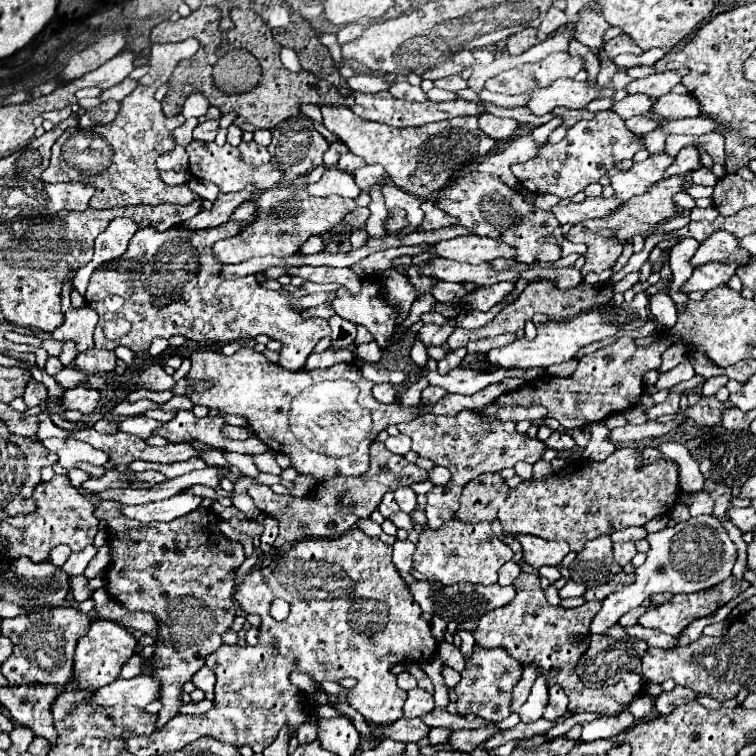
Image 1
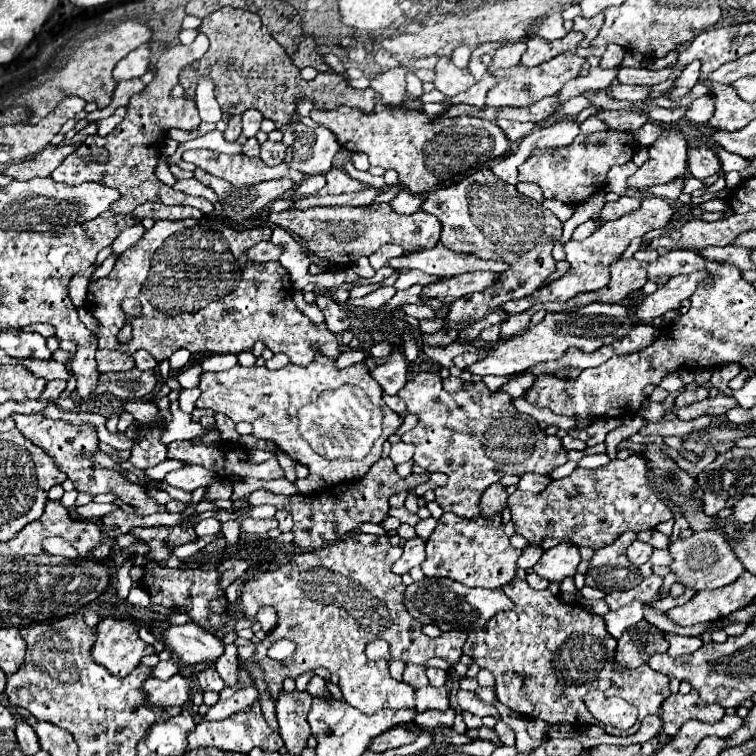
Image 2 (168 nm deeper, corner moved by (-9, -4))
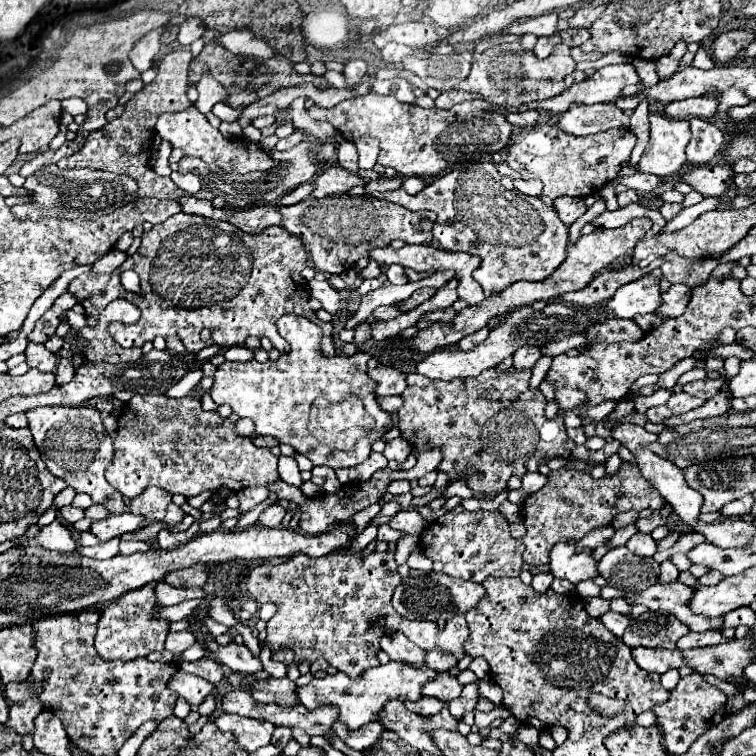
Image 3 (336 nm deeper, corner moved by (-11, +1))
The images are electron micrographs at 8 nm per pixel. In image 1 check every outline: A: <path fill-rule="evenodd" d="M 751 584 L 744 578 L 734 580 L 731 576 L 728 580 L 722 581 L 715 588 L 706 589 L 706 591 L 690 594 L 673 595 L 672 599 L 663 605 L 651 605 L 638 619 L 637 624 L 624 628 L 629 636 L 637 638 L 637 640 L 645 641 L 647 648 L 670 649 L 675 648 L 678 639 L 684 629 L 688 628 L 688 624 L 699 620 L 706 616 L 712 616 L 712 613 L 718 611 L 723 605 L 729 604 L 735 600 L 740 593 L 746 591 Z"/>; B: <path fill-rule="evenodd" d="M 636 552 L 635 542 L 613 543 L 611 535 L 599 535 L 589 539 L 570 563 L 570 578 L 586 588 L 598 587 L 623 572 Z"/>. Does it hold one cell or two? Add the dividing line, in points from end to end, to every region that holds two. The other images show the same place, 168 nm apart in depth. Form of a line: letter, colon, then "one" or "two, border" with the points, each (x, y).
A: two, border (637, 624), (655, 628), (666, 635), (676, 638)
B: two, border (613, 543), (612, 556), (623, 567)

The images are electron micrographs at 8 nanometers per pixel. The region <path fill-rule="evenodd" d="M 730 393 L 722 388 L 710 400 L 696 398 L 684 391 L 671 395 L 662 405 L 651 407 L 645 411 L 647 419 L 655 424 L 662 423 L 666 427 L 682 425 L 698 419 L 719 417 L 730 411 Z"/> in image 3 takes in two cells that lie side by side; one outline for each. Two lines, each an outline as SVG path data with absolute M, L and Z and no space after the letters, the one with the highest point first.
M722 388L720 393L716 393L716 395L710 398L710 400L707 400L703 406L690 410L686 412L686 414L679 414L666 418L662 420L662 424L666 427L673 427L698 419L719 417L731 410L729 400L730 393L728 393L727 388Z
M684 391L671 395L669 400L662 405L651 407L645 411L647 419L655 424L662 423L662 420L679 414L686 414L690 410L699 408L705 404L706 400L696 398L696 396L685 393Z

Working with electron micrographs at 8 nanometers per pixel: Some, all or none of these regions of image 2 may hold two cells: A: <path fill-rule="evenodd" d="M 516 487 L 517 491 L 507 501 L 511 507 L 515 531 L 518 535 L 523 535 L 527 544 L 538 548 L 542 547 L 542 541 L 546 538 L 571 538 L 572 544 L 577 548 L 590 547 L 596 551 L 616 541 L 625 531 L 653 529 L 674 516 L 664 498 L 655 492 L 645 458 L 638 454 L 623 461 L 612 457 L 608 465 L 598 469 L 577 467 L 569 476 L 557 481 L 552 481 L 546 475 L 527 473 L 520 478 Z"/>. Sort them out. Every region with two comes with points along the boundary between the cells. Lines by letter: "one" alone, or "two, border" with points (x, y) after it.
A: two, border (551, 480), (538, 493), (520, 490), (518, 487)

